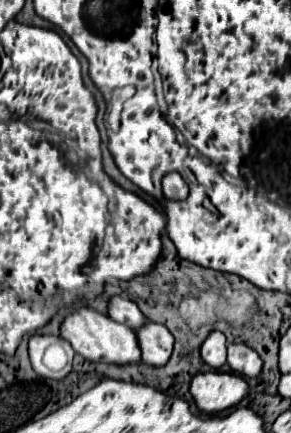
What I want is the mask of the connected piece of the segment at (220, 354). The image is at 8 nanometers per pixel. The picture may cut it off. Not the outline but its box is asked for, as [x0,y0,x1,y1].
[200,332,226,368]

